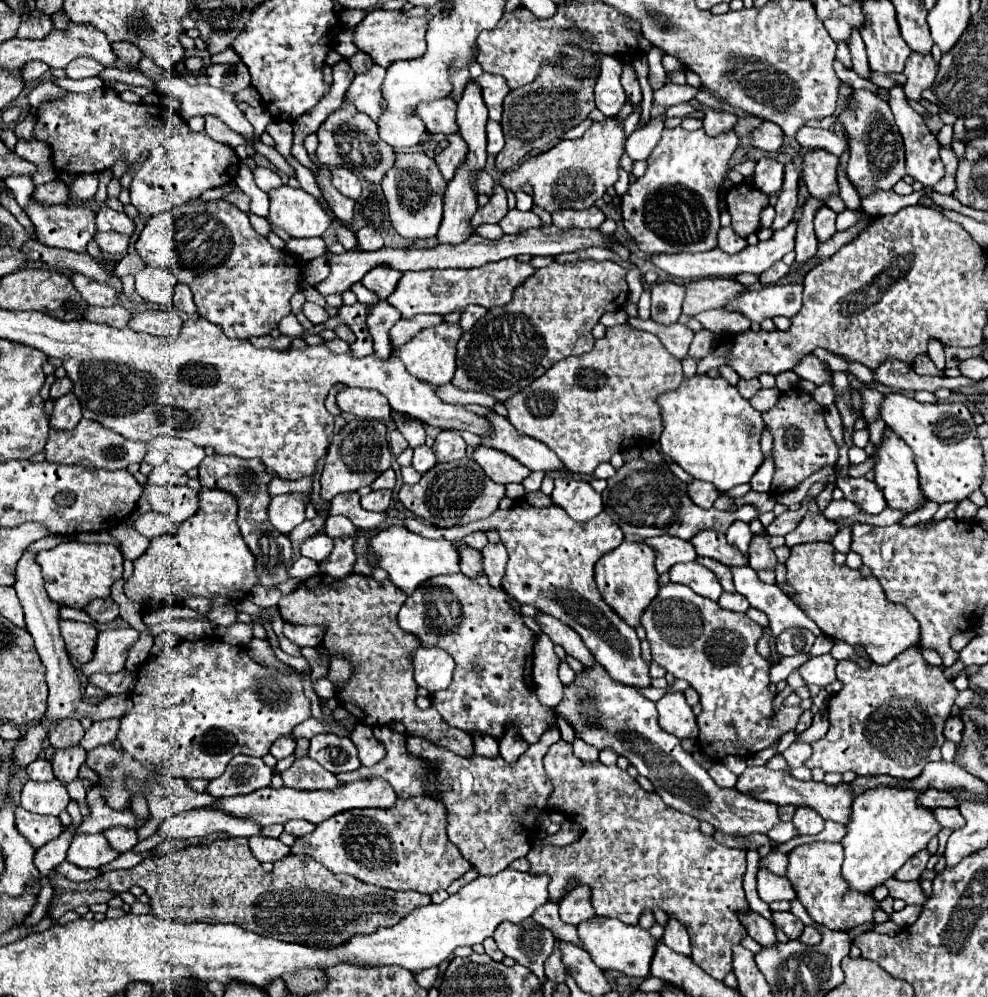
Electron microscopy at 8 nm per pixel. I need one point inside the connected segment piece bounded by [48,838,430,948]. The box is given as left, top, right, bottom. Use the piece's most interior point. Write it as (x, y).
(301, 902)

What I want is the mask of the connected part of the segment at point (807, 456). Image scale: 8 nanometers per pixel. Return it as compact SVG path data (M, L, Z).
M800 388L782 392L778 402L762 416L774 436L772 456L776 462L776 472L774 472L774 484L770 490L772 494L780 494L784 490L796 488L802 480L806 480L810 474L818 472L820 468L836 466L838 444L830 436L830 430L824 422L824 408L810 394L802 392Z

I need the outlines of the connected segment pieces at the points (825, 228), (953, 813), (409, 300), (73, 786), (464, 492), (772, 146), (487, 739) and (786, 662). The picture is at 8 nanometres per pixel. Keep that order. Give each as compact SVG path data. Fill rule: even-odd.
M822 206L818 210L818 216L814 220L814 230L816 230L818 242L826 242L826 240L830 240L836 234L834 220L836 220L836 212L830 210L828 206Z
M936 808L934 810L934 816L936 816L936 820L944 826L944 828L952 828L952 830L958 830L958 828L962 828L964 824L966 824L966 820L962 818L962 814L960 814L960 810L958 808Z
M506 258L500 262L484 264L482 268L470 270L420 270L420 272L406 272L402 274L394 294L388 302L402 312L404 318L416 314L440 314L446 316L454 310L464 310L470 304L478 304L484 308L504 306L512 300L514 290L526 282L536 270L530 264L518 262L516 258Z
M76 778L74 782L68 784L68 794L70 798L80 806L80 814L82 818L88 814L88 804L86 804L86 790L82 786L82 778Z
M460 458L448 464L446 462L436 464L426 474L422 474L420 482L414 486L404 484L400 488L398 498L416 516L428 520L434 526L450 528L456 524L468 524L468 522L484 520L492 516L498 510L498 504L504 498L504 492L506 488L502 484L492 482L474 460Z
M762 122L752 130L752 146L766 152L776 152L782 146L784 132L774 122Z
M472 732L472 740L474 740L474 752L482 754L482 756L498 756L498 740L494 740L488 734L482 732Z
M797 654L791 657L782 657L781 661L772 666L770 669L770 681L771 683L777 684L781 680L786 680L787 677L792 673L792 671L799 666L798 664L803 664L809 659L807 654Z

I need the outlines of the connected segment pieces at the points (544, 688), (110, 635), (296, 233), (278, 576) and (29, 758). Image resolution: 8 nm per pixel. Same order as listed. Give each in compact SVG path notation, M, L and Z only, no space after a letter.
M540 634L534 644L534 668L532 680L536 686L536 696L542 704L554 708L562 700L564 684L558 678L558 656L554 652L554 644L546 634Z
M114 628L114 630L98 632L98 644L94 650L94 660L84 664L82 672L86 672L86 676L90 676L94 672L112 674L112 672L124 670L128 650L138 640L138 636L140 634L132 628Z
M280 186L270 192L270 224L294 238L310 238L322 236L332 224L332 216L318 198L302 188Z
M214 454L214 456L206 456L206 460L200 464L198 468L200 476L200 484L202 488L210 488L210 490L224 490L228 494L232 494L238 500L238 528L240 534L244 536L246 544L250 546L250 550L256 556L256 572L260 574L260 584L264 586L278 586L284 580L288 580L288 570L284 566L282 560L290 560L292 558L292 544L288 540L288 536L282 536L268 520L268 504L270 504L270 494L268 494L268 482L272 480L272 472L268 472L268 468L260 462L260 460L244 460L238 456L222 456L222 454Z
M24 550L22 558L18 560L18 568L16 568L16 592L18 598L24 606L24 614L26 614L26 630L32 634L34 642L36 642L36 650L42 658L42 664L46 666L46 682L50 688L50 696L48 696L48 714L46 720L40 722L38 726L30 726L26 736L20 738L16 742L16 752L14 752L14 762L20 766L28 766L30 762L34 762L34 758L38 758L40 750L42 750L42 740L46 738L46 732L62 718L90 718L90 720L108 720L108 718L122 718L130 712L130 696L127 694L116 694L106 697L99 704L85 703L80 694L80 678L78 678L78 668L72 664L68 652L66 652L66 644L62 640L60 634L60 606L56 602L52 602L44 590L44 578L42 578L42 570L36 562L36 554L30 550Z

